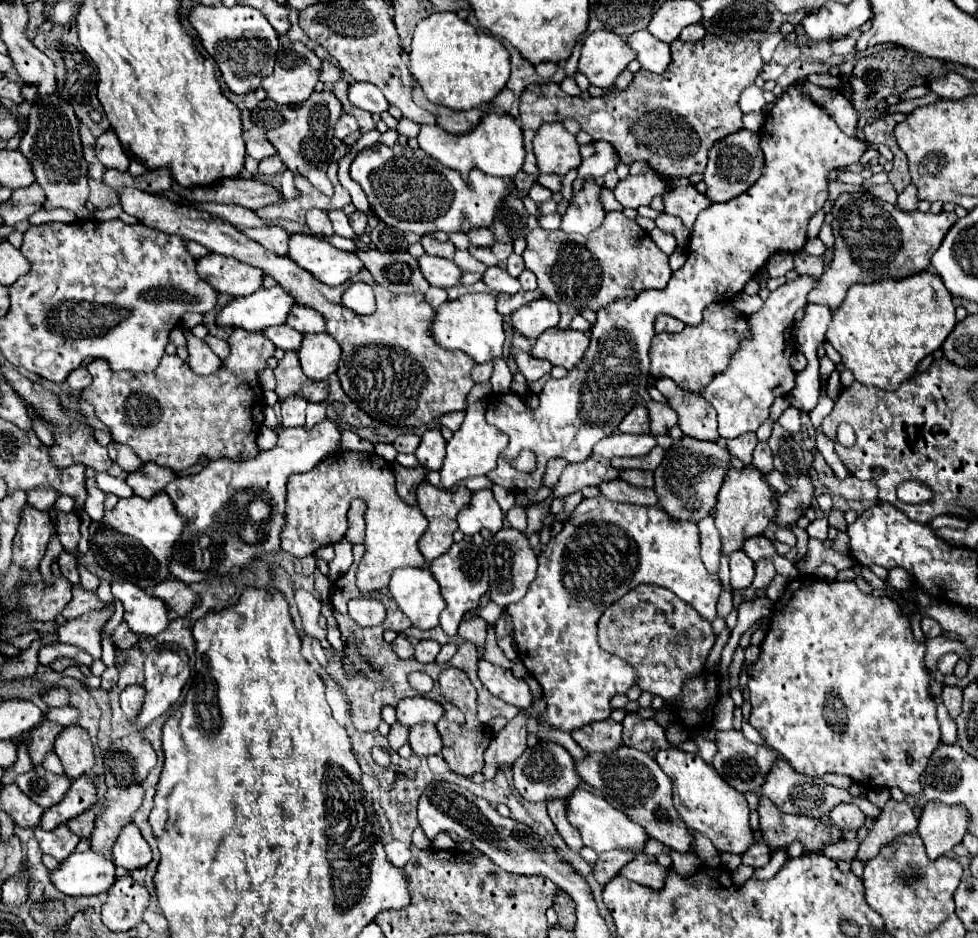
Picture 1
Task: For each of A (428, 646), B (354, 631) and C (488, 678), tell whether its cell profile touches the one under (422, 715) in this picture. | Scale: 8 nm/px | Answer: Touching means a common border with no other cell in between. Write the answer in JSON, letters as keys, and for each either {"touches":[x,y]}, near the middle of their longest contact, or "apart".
{"A":"apart","B":{"touches":[403,699]},"C":"apart"}

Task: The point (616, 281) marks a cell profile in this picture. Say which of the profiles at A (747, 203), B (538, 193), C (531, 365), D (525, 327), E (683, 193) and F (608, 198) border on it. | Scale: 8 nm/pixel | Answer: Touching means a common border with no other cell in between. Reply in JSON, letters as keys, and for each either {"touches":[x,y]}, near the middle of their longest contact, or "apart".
{"A":{"touches":[638,294]},"B":"apart","C":"apart","D":{"touches":[556,307]},"E":"apart","F":{"touches":[613,211]}}

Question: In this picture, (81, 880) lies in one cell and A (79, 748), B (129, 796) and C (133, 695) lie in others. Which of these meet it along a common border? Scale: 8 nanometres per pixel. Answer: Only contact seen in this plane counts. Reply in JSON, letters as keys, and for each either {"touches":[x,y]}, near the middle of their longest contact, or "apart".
{"A":"apart","B":{"touches":[100,852]},"C":"apart"}

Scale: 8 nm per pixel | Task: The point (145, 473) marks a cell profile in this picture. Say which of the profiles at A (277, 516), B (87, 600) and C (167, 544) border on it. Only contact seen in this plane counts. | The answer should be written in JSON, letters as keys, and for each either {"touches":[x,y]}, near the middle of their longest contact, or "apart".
{"A":{"touches":[170,482]},"B":"apart","C":{"touches":[148,497]}}

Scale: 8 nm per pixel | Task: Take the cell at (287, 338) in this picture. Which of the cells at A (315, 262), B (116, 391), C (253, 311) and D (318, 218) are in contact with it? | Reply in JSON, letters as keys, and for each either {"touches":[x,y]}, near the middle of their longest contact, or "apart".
{"A":"apart","B":{"touches":[269,339]},"C":{"touches":[274,326]},"D":"apart"}

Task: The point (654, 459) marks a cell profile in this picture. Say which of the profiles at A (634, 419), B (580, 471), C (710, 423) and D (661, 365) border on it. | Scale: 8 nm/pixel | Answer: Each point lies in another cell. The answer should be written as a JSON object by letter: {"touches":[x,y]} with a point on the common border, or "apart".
{"A":"apart","B":{"touches":[613,465]},"C":"apart","D":"apart"}

